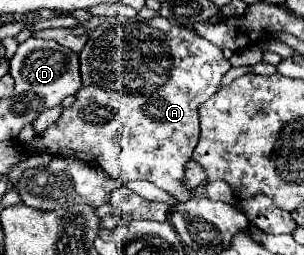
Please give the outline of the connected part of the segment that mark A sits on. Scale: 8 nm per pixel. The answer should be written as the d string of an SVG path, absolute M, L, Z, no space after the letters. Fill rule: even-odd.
M107 17L105 23L101 23L89 37L87 45L83 47L83 51L79 53L79 59L81 59L81 77L83 77L83 87L81 91L77 91L75 95L75 103L67 109L63 109L61 117L49 125L45 131L37 133L29 143L21 143L21 149L27 151L27 145L33 153L49 153L49 155L63 155L63 157L77 157L77 159L83 159L87 163L93 163L93 165L99 165L109 177L113 179L119 179L119 181L133 181L133 179L147 179L151 183L155 183L157 187L161 187L163 191L171 193L177 201L183 201L183 199L189 199L189 191L185 187L179 185L179 179L183 177L183 169L185 169L185 163L191 159L193 155L193 149L197 147L197 141L199 141L199 115L197 115L197 107L207 101L213 93L219 91L221 87L221 79L223 75L231 69L231 63L223 57L221 49L215 47L213 43L209 43L207 39L203 39L201 35L197 35L193 29L187 29L187 27L179 27L179 25L171 25L167 19L163 17L153 17L153 19L141 19L141 17Z

